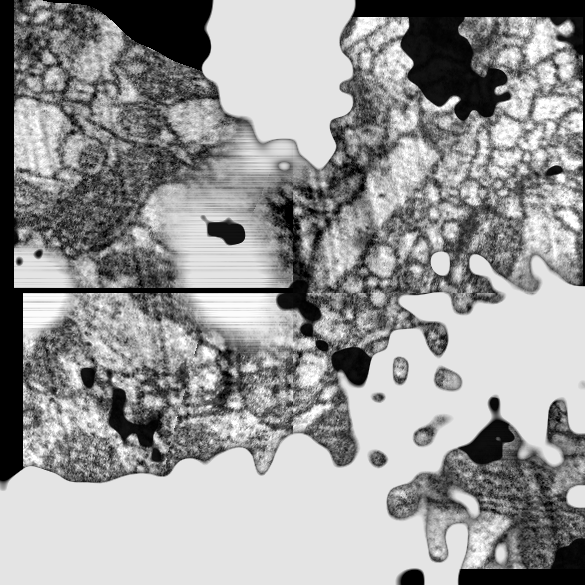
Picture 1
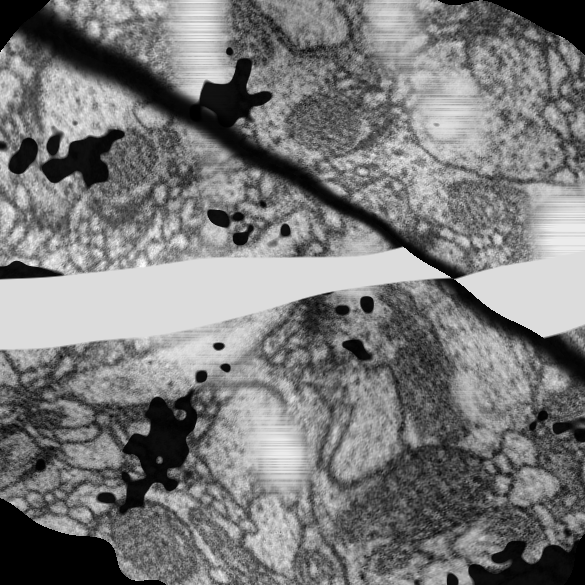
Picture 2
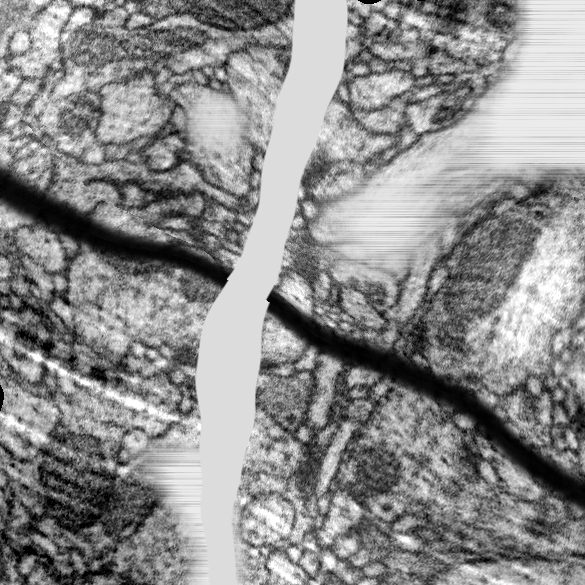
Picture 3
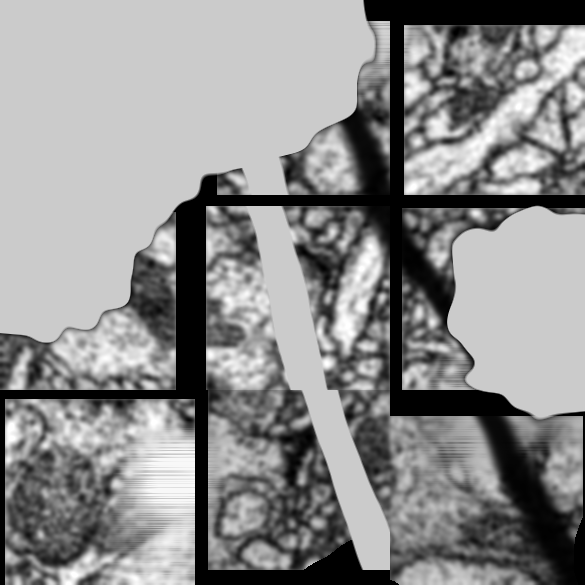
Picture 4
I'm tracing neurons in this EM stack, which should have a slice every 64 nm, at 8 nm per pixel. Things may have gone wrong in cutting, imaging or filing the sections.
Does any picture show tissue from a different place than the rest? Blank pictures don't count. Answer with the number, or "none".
none

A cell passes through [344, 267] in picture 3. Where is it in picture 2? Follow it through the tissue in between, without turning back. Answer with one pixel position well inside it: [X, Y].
[193, 211]

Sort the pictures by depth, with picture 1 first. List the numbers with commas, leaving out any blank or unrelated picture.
1, 2, 4, 3

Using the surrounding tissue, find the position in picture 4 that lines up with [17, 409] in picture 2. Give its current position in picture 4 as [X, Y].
[500, 98]

